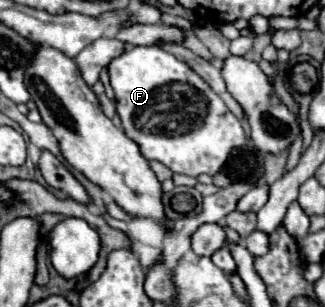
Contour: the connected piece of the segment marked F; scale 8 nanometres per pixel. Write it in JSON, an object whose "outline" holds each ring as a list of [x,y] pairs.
{"outline":[[[136,46],[132,50],[126,50],[108,64],[108,76],[110,76],[110,86],[114,90],[116,112],[122,120],[122,128],[126,136],[140,146],[140,152],[148,162],[152,160],[162,162],[176,174],[214,176],[226,164],[230,152],[246,144],[242,122],[230,112],[230,108],[210,88],[210,84],[204,82],[184,62],[174,58],[174,54],[162,50],[160,46],[148,46],[148,48]]]}

